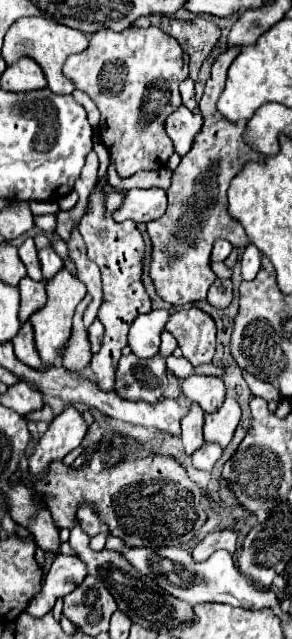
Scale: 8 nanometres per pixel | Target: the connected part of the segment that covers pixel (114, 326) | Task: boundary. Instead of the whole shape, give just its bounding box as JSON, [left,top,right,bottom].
[78,179,152,391]

